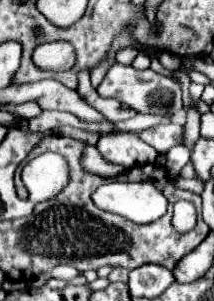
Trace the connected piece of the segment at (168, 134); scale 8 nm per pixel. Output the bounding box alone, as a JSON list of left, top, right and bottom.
[139,109,185,153]

